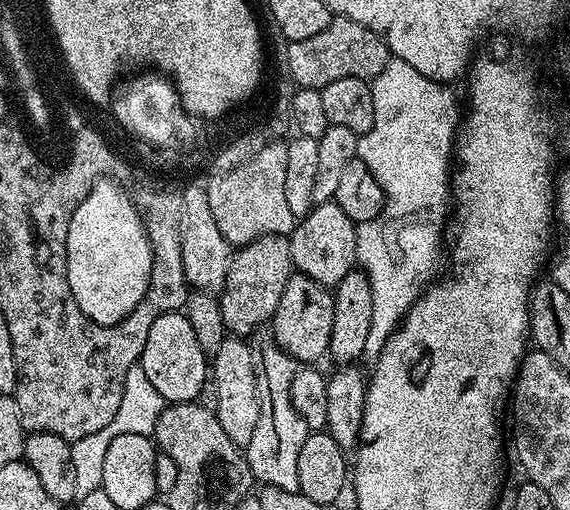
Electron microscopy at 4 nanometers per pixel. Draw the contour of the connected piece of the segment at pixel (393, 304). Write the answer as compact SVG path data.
M389 59L371 86L374 127L357 140L356 155L378 179L387 204L373 221L357 224L356 260L367 273L374 295L374 319L364 352L378 355L436 269L440 228L450 217L450 162L458 137L458 113L456 117L451 88L419 73L406 61Z

